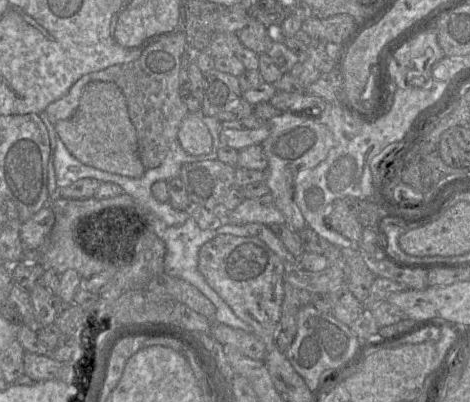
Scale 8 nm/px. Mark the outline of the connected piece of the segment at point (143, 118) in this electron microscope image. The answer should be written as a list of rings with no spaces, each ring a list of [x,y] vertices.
[[[175,33],[146,47],[140,57],[132,62],[116,64],[103,70],[91,72],[80,77],[60,99],[50,103],[45,113],[53,124],[71,118],[76,112],[84,87],[91,81],[114,82],[123,92],[130,120],[133,123],[138,142],[138,154],[145,169],[158,167],[166,157],[171,145],[177,139],[180,125],[188,114],[188,109],[180,97],[180,67],[181,57],[187,50],[184,33]]]

